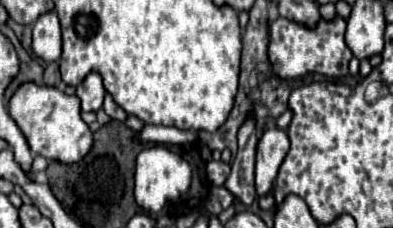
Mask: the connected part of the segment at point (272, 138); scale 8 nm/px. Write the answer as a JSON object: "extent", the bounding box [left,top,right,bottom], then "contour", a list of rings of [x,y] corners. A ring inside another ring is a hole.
{"extent":[256,126,290,196],"contour":[[[268,126],[256,144],[256,192],[264,196],[272,190],[274,178],[282,164],[282,158],[290,150],[288,132],[276,126]]]}

